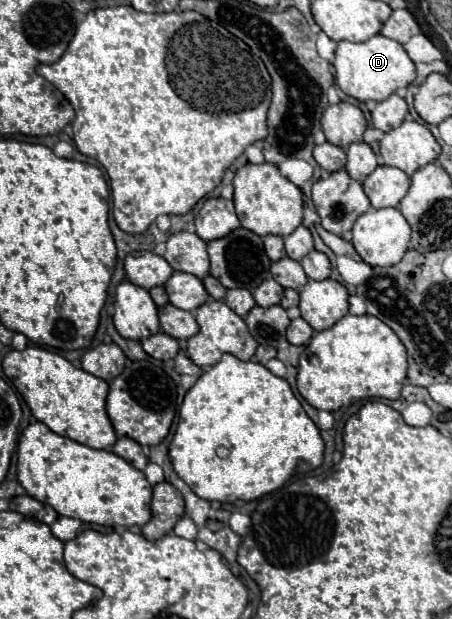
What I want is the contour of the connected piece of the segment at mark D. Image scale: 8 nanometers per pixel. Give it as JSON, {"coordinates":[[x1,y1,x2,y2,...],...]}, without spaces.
{"coordinates":[[376,34,370,40,360,42,360,44,346,42,346,40,338,42,334,68,336,68,336,84,348,96,352,96,360,102,386,100,390,94,406,88,416,78,414,62,410,60,410,56,402,48,402,44,398,44,396,40,390,40,382,34]]}

